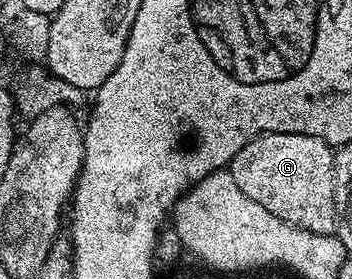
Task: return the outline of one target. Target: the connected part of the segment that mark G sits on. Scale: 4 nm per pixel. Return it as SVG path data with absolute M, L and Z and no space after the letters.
M260 134L254 140L250 140L250 144L246 144L242 148L242 152L238 152L238 156L234 156L230 172L234 176L234 184L238 184L238 188L242 188L242 192L246 192L246 196L250 196L250 200L262 204L262 208L266 208L266 212L274 212L274 216L278 216L278 220L286 220L292 226L297 226L303 230L309 230L315 234L335 234L336 232L336 197L334 196L334 160L336 155L333 147L328 143L315 138L314 136L306 136L305 134Z

